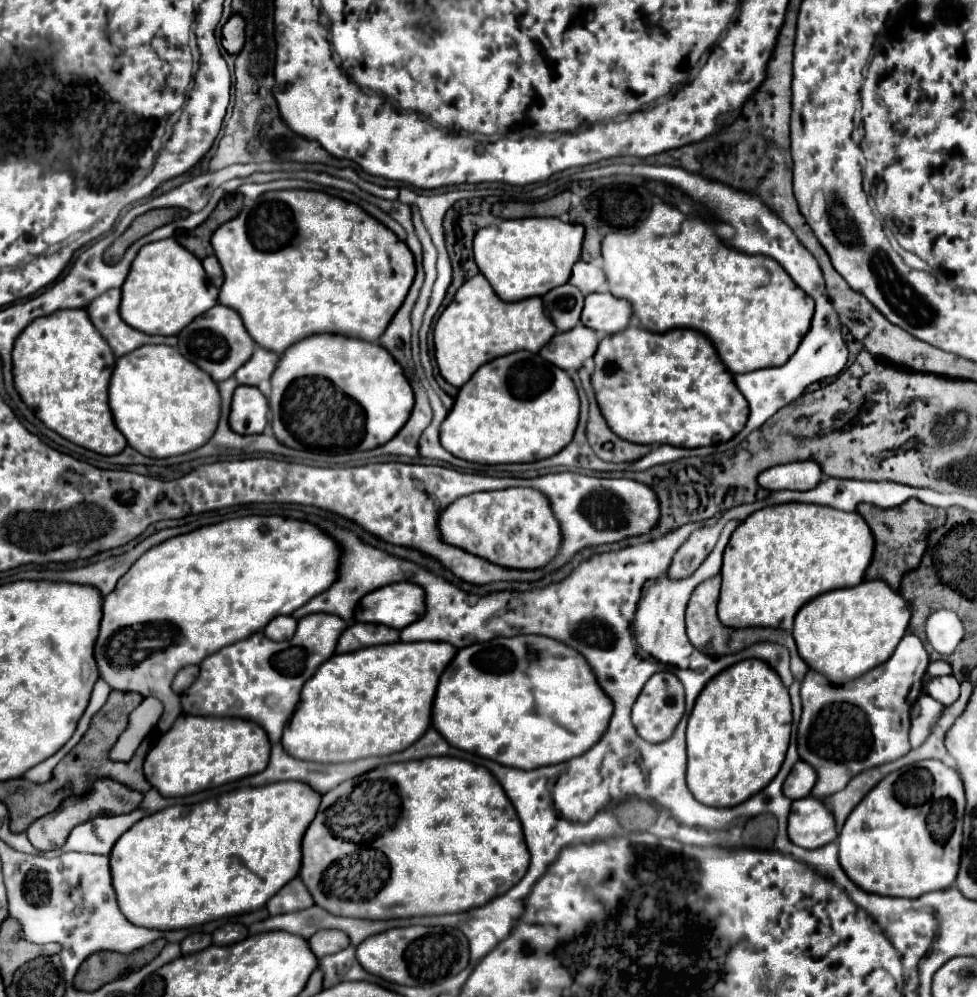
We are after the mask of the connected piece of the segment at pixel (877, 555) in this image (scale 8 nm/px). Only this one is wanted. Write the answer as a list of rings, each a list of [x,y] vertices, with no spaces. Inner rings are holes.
[[[910,500],[896,508],[876,508],[872,504],[860,504],[858,514],[866,520],[874,536],[874,556],[864,572],[864,580],[886,580],[896,592],[900,590],[902,576],[920,566],[928,534],[946,522],[946,510],[928,506],[920,500]]]

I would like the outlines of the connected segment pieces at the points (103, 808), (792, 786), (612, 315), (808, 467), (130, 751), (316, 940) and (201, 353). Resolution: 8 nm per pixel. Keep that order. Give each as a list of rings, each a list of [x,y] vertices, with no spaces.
[[[100,778],[92,784],[92,792],[86,792],[82,796],[72,796],[68,800],[62,802],[62,806],[44,816],[44,818],[38,818],[28,830],[28,840],[32,842],[32,846],[40,852],[48,852],[48,850],[56,850],[56,848],[62,848],[62,844],[66,842],[70,830],[90,818],[96,818],[98,814],[100,816],[118,816],[118,814],[130,814],[132,810],[136,810],[142,802],[142,794],[136,792],[136,790],[130,790],[126,786],[120,786],[120,782],[116,780],[110,780],[110,778]]]
[[[798,760],[790,772],[790,776],[786,778],[784,782],[784,794],[790,798],[790,800],[798,800],[798,798],[806,798],[810,796],[810,790],[814,788],[814,782],[816,782],[816,774],[812,770],[810,764]]]
[[[588,294],[582,310],[582,324],[606,334],[616,334],[628,326],[632,316],[630,302],[606,294]]]
[[[792,462],[764,470],[758,476],[758,486],[768,492],[778,490],[810,490],[822,480],[822,470],[816,462]]]
[[[144,698],[142,706],[138,706],[130,714],[128,728],[118,738],[116,746],[112,748],[114,760],[130,760],[140,746],[140,742],[150,734],[162,716],[162,702],[158,698]]]
[[[322,930],[322,932],[316,932],[308,940],[310,950],[318,958],[324,958],[328,954],[336,954],[336,952],[344,950],[348,944],[350,944],[348,936],[344,932],[340,932],[340,930]]]
[[[218,304],[218,306],[210,308],[206,314],[192,320],[178,334],[178,350],[186,360],[200,366],[216,382],[222,382],[222,380],[234,376],[234,370],[238,370],[238,366],[246,364],[250,360],[250,354],[254,352],[254,340],[248,336],[240,314],[228,306]]]

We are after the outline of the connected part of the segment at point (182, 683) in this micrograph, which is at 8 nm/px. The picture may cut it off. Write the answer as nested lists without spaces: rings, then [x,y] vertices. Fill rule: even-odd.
[[[186,666],[186,668],[182,668],[182,670],[176,674],[174,682],[172,682],[172,690],[174,690],[176,694],[180,694],[182,690],[186,690],[186,688],[192,686],[194,678],[198,678],[198,666]]]

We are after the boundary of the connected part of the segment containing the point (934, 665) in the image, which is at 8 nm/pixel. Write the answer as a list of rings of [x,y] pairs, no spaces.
[[[936,660],[936,662],[930,662],[928,674],[930,676],[944,676],[944,674],[952,674],[952,668],[950,668],[950,664],[946,664],[942,660]]]

